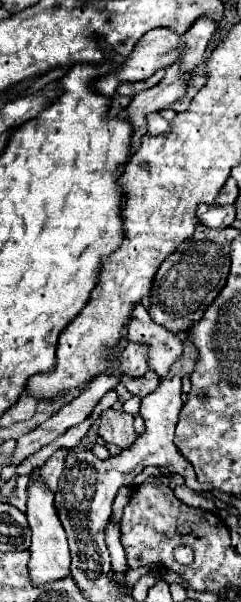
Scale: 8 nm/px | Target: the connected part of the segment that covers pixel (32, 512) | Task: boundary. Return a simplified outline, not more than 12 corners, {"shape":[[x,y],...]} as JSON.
{"shape":[[39,468],[27,484],[35,584],[69,576],[69,546]]}

